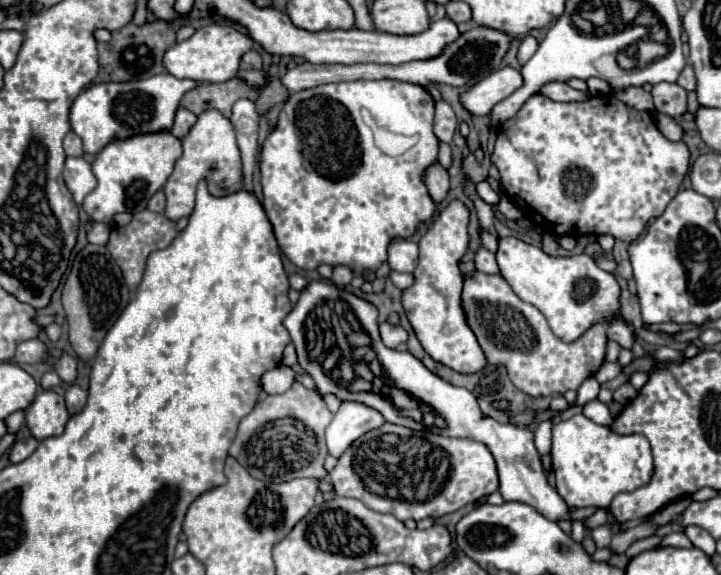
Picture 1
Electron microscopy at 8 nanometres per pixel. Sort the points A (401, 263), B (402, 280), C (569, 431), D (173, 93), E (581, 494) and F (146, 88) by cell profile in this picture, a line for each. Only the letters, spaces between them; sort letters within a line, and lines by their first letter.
A
B
C E
D F

